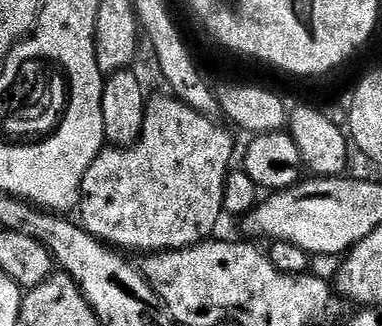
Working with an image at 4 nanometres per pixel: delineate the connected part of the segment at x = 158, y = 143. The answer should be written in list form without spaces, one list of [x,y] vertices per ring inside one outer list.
[[[167,96],[148,103],[143,113],[143,129],[134,144],[127,148],[104,147],[84,175],[77,207],[81,227],[90,236],[119,250],[132,248],[138,254],[150,254],[200,244],[214,233],[217,218],[224,213],[223,191],[232,167],[235,140],[212,117],[202,116],[182,100]]]

